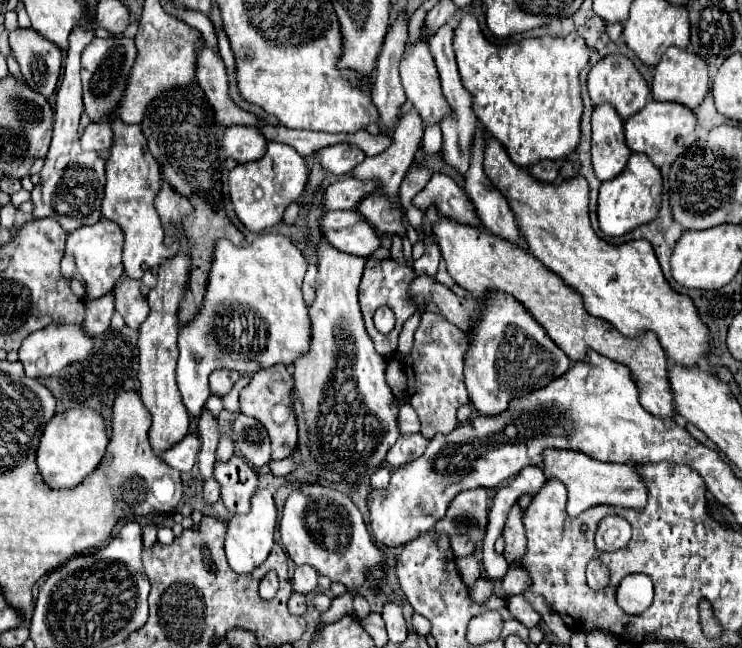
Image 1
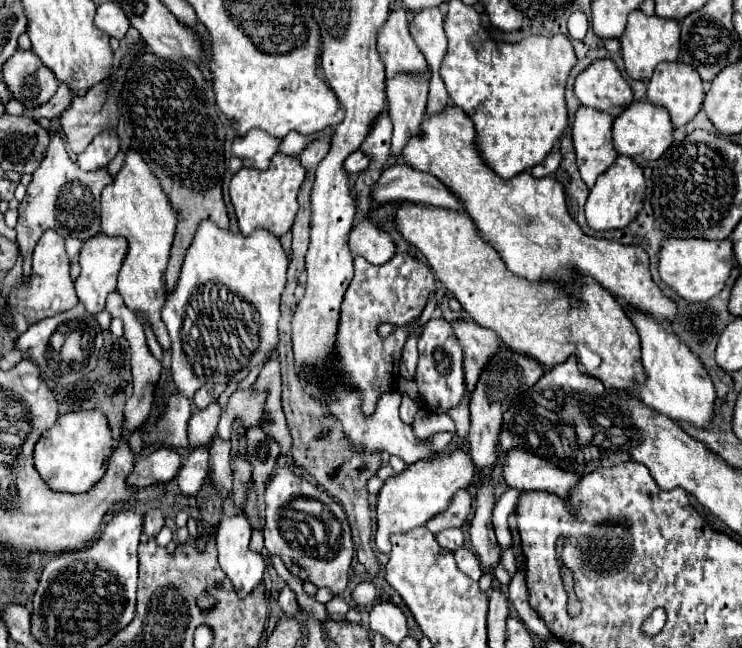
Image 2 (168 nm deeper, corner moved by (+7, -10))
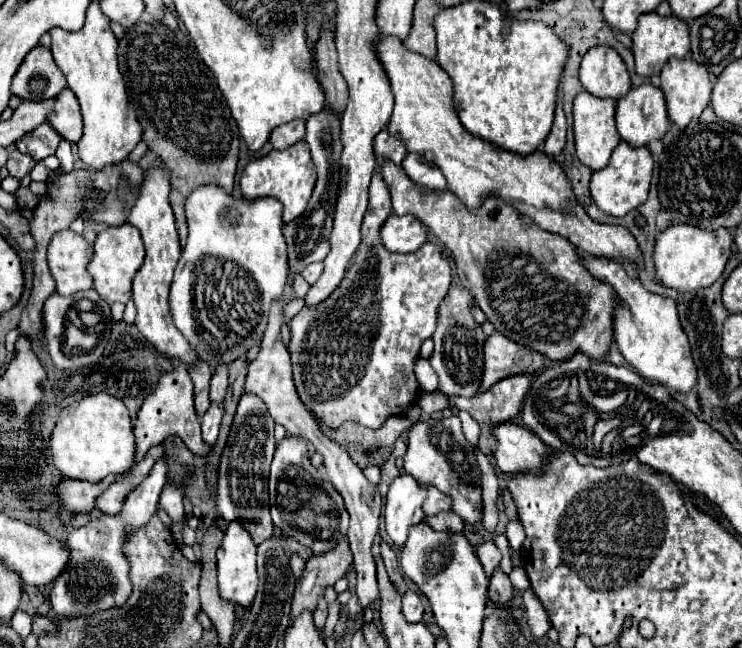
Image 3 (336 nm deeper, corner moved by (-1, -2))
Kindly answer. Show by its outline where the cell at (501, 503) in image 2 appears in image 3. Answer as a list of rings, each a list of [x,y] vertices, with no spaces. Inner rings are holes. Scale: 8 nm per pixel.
[[[509,522],[505,536],[507,536],[513,550],[521,550],[523,540],[525,540],[525,532],[523,532],[523,526],[519,522]]]

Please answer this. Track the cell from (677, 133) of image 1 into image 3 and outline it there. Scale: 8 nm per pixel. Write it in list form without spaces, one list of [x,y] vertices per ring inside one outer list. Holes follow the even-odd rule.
[[[653,84],[631,88],[617,100],[615,122],[621,138],[633,146],[661,140],[671,126],[661,88]]]

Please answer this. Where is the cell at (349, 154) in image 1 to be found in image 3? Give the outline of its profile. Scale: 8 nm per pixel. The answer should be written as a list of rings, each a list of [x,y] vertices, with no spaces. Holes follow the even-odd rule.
[[[381,130],[375,138],[375,154],[377,158],[391,158],[395,164],[401,164],[407,156],[407,148],[399,138],[389,136],[387,130]]]

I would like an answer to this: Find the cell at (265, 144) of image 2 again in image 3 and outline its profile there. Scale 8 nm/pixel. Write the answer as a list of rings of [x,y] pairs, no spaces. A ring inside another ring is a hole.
[[[297,118],[297,120],[291,120],[291,122],[275,128],[275,132],[271,132],[269,140],[273,142],[275,150],[285,150],[303,138],[305,138],[305,120]]]

